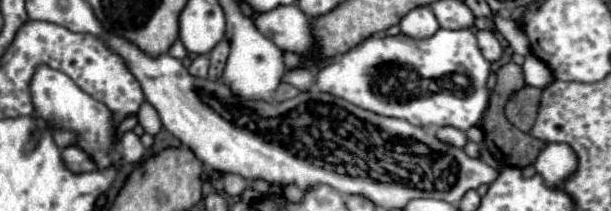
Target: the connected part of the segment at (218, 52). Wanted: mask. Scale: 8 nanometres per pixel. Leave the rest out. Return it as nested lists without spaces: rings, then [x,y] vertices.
[[[221,40],[209,54],[209,80],[217,80],[219,74],[223,72],[225,68],[225,62],[227,62],[227,56],[229,56],[229,42],[227,40]]]

